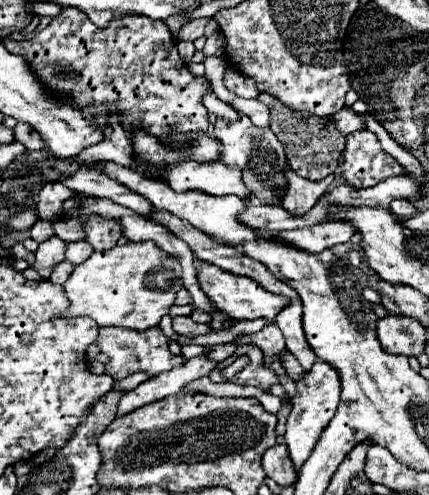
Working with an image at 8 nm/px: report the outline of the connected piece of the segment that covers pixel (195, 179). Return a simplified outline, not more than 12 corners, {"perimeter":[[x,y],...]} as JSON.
{"perimeter":[[186,161],[156,171],[174,191],[252,193],[238,167]]}

